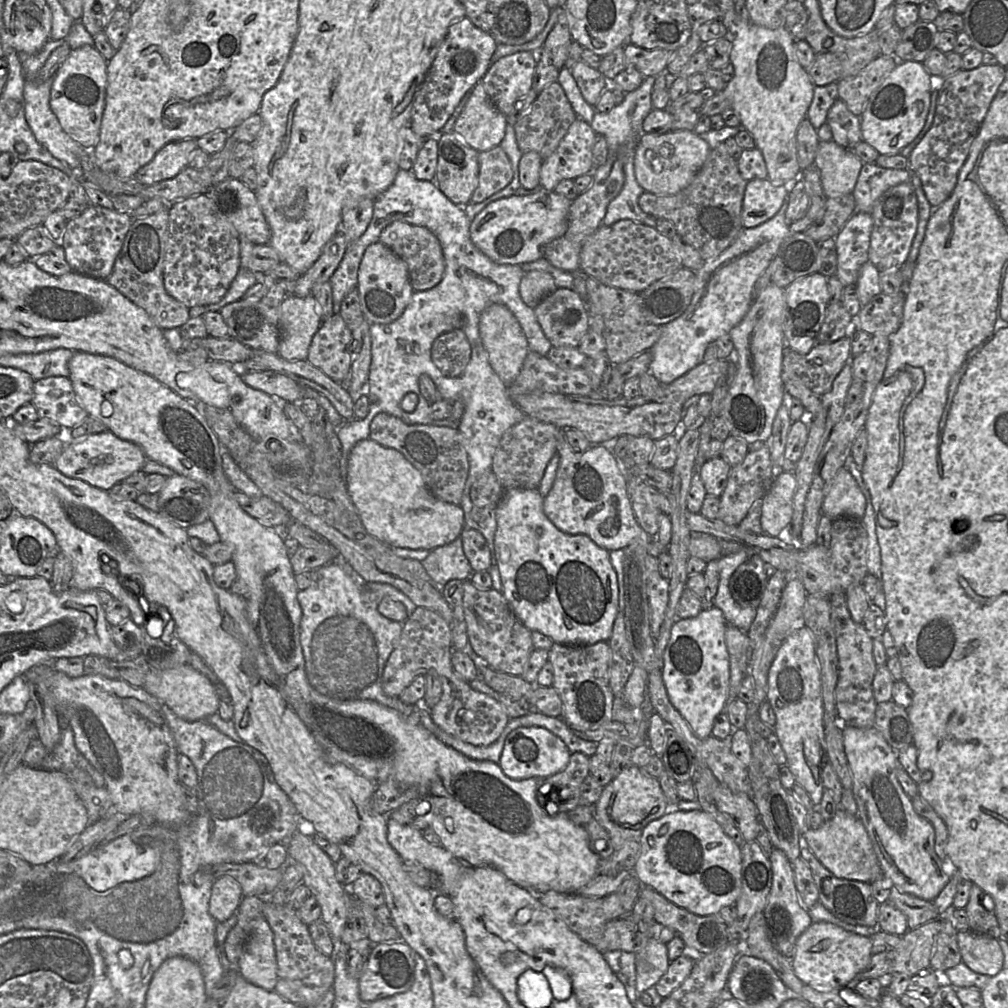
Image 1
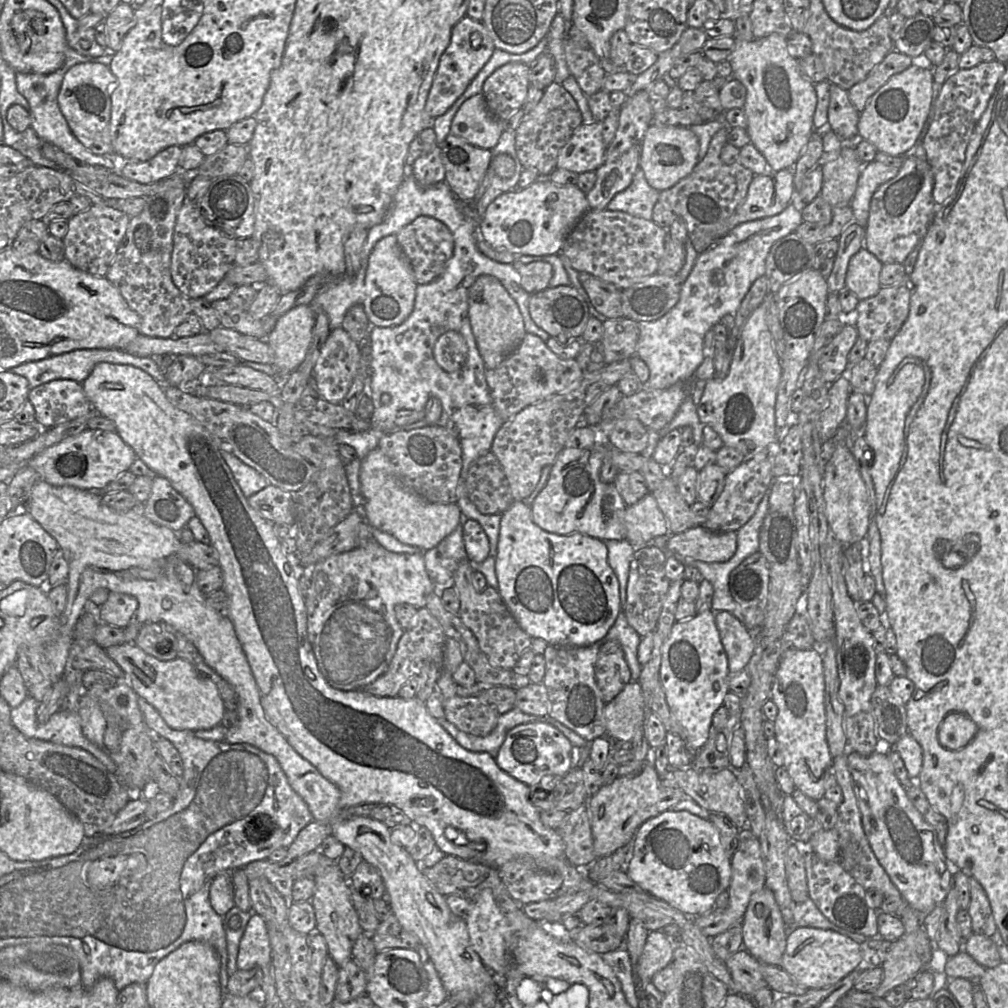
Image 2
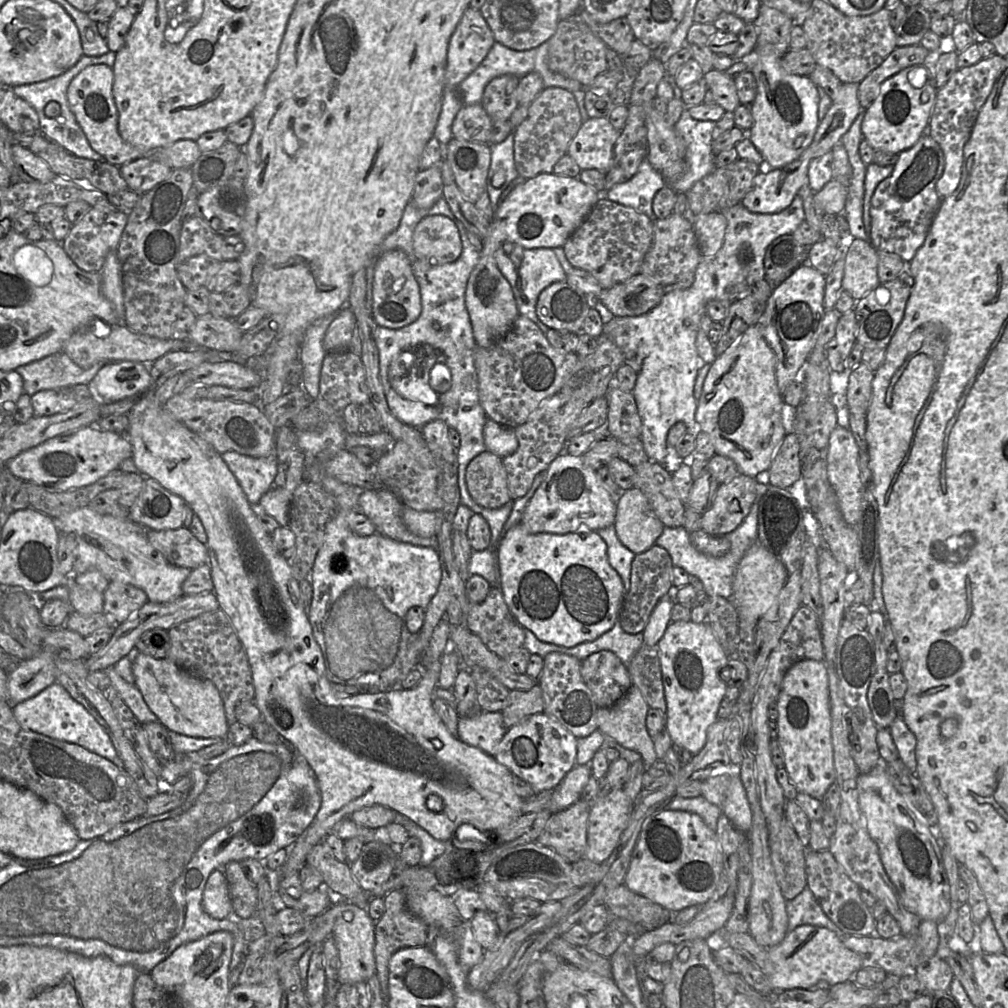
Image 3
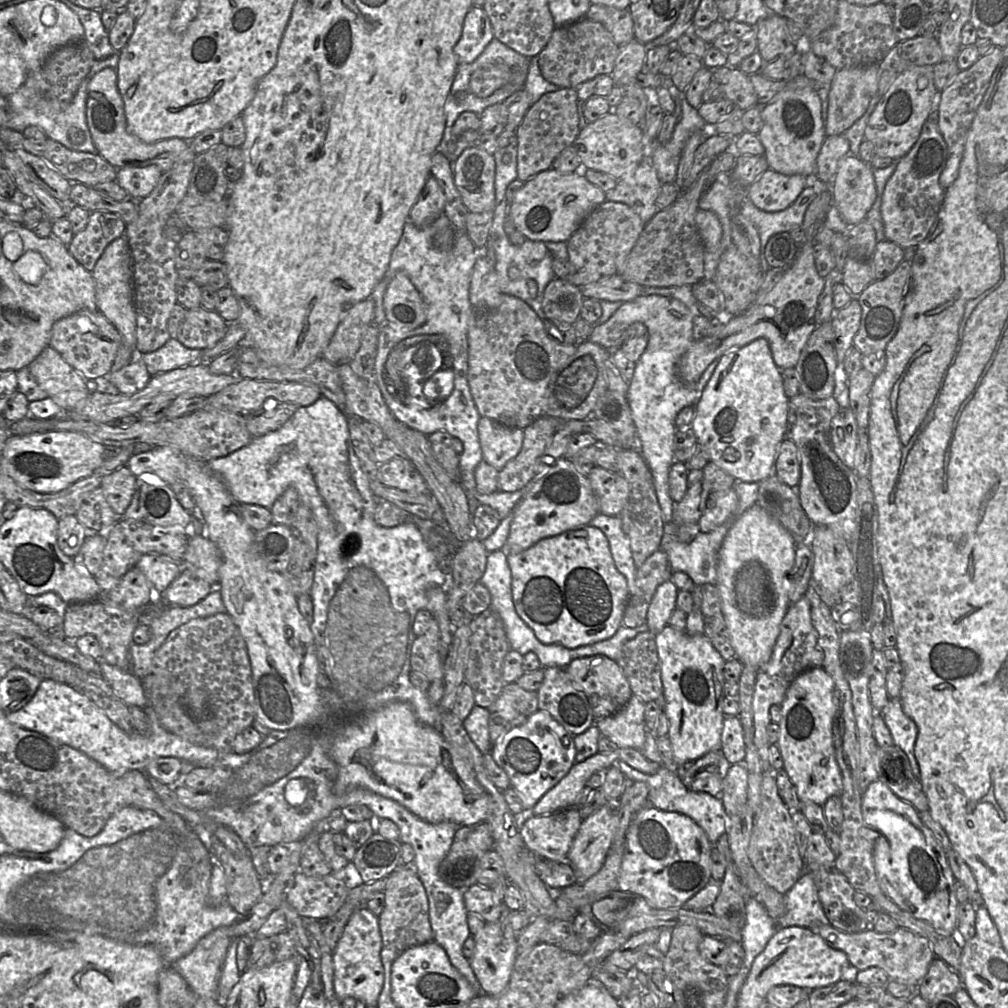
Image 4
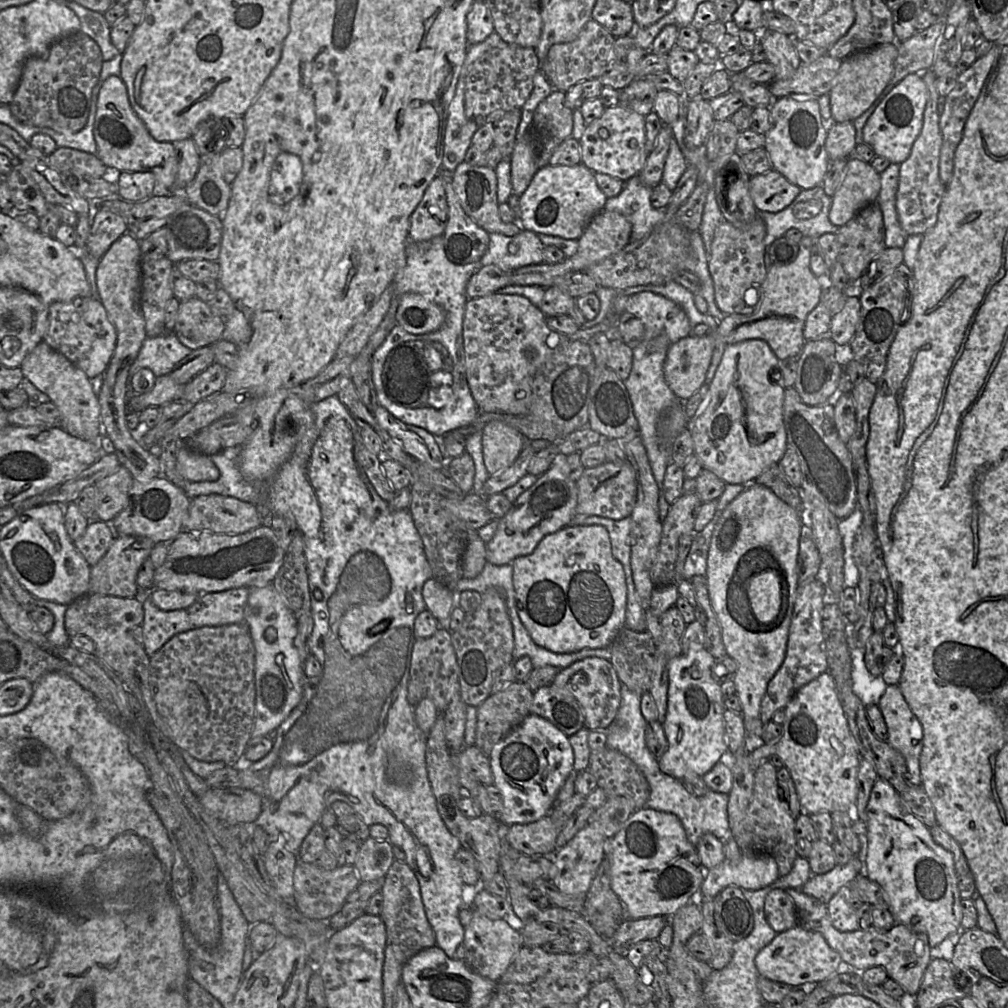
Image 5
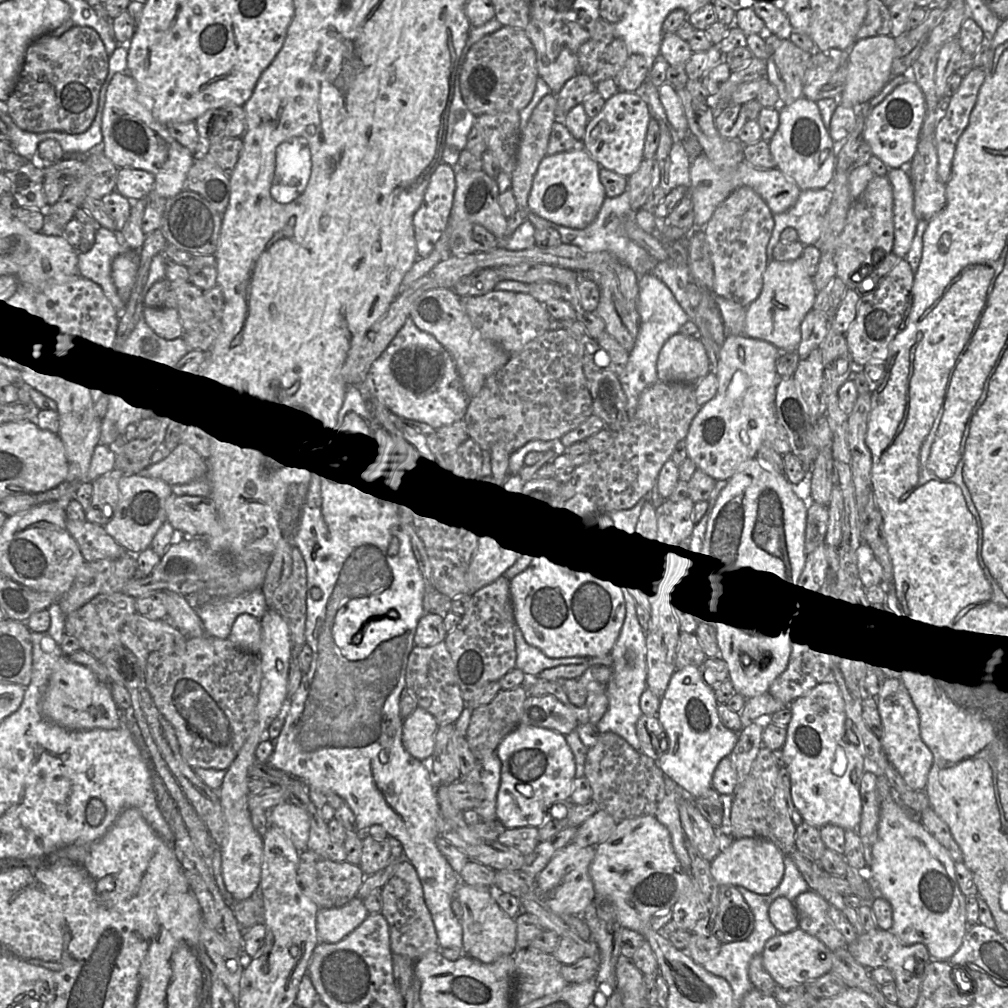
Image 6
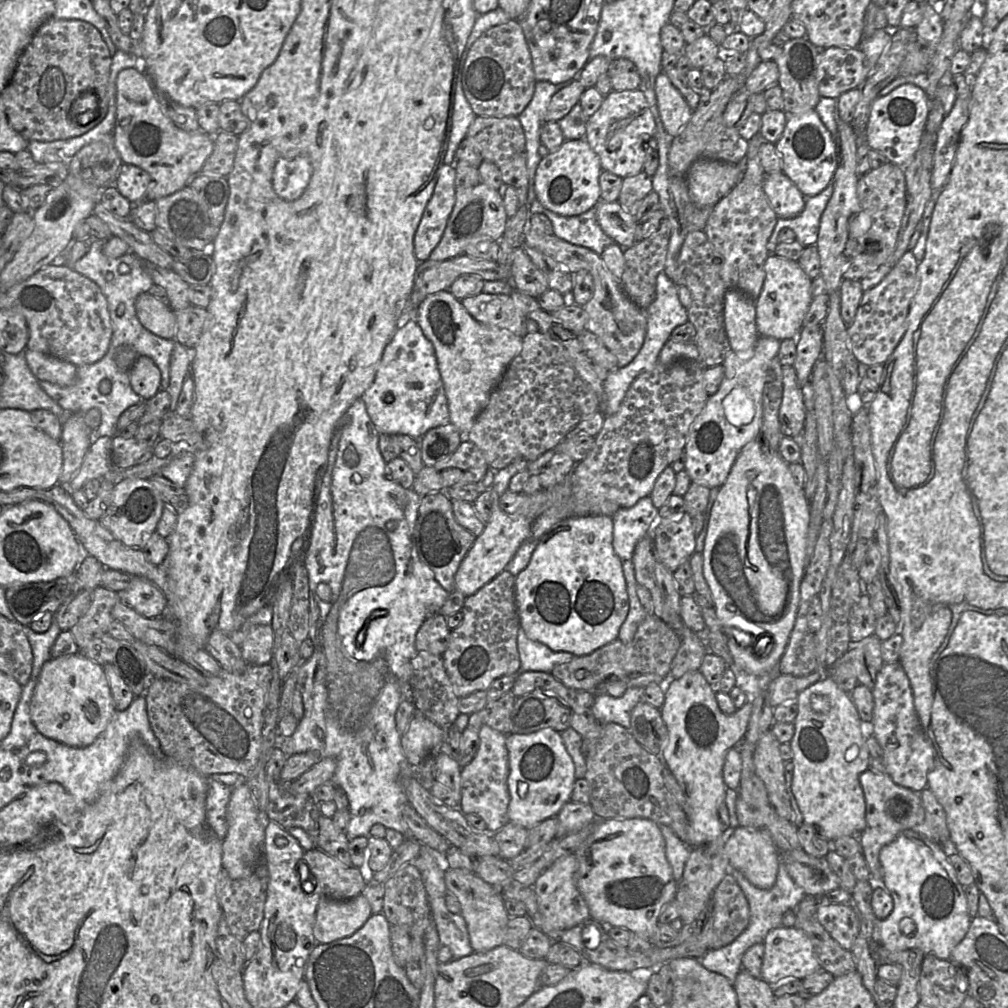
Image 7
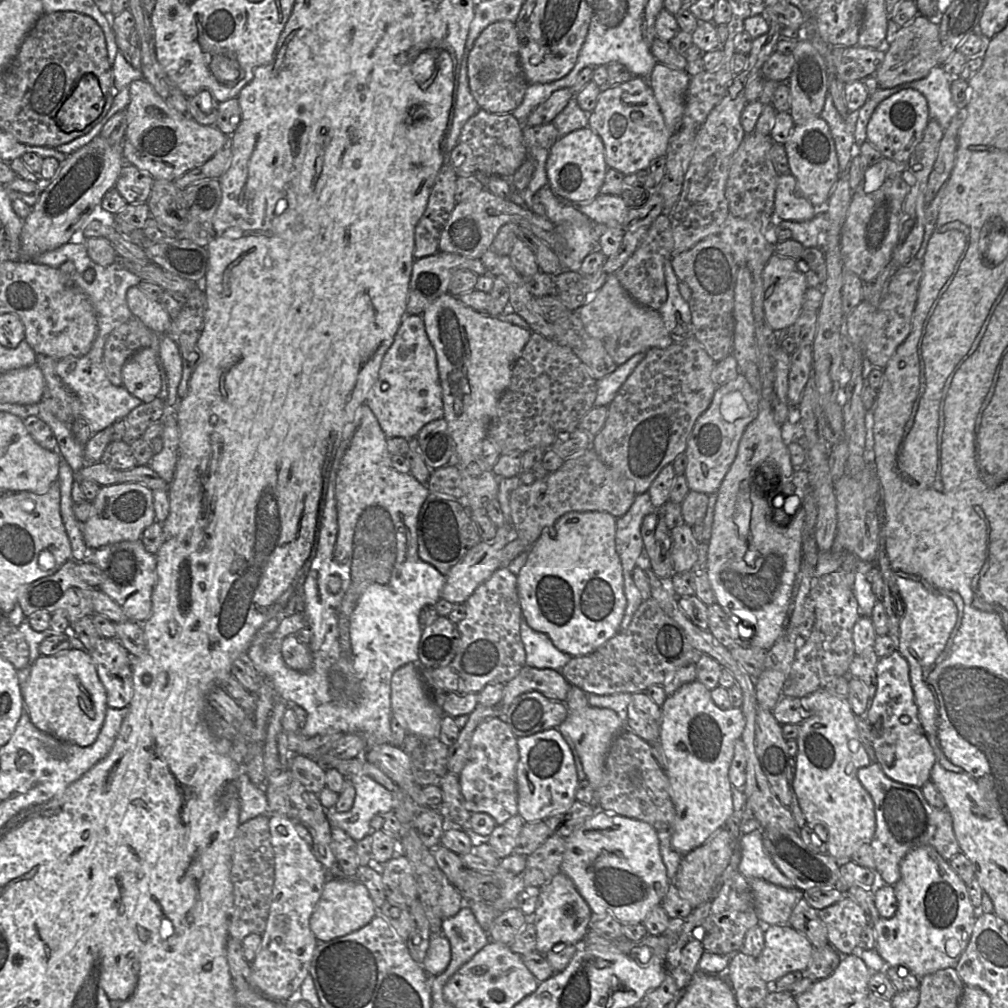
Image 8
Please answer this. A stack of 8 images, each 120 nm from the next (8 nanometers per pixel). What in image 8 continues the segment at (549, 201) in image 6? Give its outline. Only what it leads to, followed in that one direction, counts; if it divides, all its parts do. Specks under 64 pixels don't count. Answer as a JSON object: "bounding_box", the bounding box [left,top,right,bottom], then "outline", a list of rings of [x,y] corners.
{"bounding_box":[546,126,608,203],"outline":[[[587,126],[561,136],[550,148],[546,162],[548,185],[558,197],[573,203],[589,202],[600,193],[608,168],[603,141]]]}

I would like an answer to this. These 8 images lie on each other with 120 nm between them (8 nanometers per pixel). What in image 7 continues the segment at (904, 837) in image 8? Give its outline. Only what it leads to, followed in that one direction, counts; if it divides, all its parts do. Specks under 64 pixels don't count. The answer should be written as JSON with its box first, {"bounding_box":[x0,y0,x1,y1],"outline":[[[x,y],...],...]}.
{"bounding_box":[858,770,941,880],"outline":[[[866,770],[860,774],[859,781],[865,799],[866,827],[858,839],[871,876],[877,880],[882,880],[882,867],[879,861],[880,851],[903,831],[914,831],[941,845],[937,833],[927,820],[919,793],[897,785],[887,773],[875,773]]]}

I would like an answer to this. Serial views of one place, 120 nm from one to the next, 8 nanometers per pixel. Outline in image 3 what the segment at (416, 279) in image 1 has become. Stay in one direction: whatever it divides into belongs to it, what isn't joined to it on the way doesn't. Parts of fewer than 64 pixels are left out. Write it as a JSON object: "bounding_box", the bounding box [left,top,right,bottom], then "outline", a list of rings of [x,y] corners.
{"bounding_box":[413,214,462,265],"outline":[[[441,214],[423,217],[413,232],[413,252],[416,258],[432,265],[455,261],[462,252],[455,223]]]}

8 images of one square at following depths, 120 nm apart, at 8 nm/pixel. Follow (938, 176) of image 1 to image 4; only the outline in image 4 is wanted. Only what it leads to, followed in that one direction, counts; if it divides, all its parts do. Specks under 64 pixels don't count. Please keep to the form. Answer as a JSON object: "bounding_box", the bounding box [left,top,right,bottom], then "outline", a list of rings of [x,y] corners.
{"bounding_box":[938,47,1002,189],"outline":[[[994,47],[991,53],[980,57],[971,67],[960,71],[949,86],[938,92],[938,127],[946,142],[948,157],[940,177],[940,184],[948,189],[957,179],[961,166],[967,133],[972,125],[993,74],[1002,59],[1002,48]]]}

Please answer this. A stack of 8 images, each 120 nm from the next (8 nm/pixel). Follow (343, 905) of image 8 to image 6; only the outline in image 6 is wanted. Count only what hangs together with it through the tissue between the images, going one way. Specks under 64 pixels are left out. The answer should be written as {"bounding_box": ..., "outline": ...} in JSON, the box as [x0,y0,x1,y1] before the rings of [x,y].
{"bounding_box":[316,897,368,942],"outline":[[[357,897],[341,907],[319,908],[316,919],[319,942],[341,941],[356,929],[368,914],[363,900]]]}

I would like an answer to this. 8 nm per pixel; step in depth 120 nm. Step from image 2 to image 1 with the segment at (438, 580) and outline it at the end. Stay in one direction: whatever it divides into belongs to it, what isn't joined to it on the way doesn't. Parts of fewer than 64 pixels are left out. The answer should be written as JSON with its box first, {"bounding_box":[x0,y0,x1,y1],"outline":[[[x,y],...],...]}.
{"bounding_box":[421,536,474,587],"outline":[[[461,536],[432,550],[421,563],[431,581],[439,587],[453,579],[461,581],[471,579],[474,572],[464,554]]]}

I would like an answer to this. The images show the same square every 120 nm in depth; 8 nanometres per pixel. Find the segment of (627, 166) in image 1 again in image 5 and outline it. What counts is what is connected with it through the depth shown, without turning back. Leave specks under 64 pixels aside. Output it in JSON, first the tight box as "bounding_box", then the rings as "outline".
{"bounding_box":[605,174,666,242],"outline":[[[636,174],[625,181],[617,196],[607,198],[605,209],[623,214],[631,223],[630,242],[647,237],[666,217],[666,207],[656,208],[652,205],[652,190]]]}

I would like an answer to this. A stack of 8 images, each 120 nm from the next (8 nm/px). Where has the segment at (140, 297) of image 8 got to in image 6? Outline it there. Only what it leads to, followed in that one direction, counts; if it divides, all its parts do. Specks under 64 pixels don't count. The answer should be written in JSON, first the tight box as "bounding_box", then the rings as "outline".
{"bounding_box":[143,306,184,340],"outline":[[[144,306],[143,317],[151,330],[163,340],[173,340],[184,334],[176,308]]]}

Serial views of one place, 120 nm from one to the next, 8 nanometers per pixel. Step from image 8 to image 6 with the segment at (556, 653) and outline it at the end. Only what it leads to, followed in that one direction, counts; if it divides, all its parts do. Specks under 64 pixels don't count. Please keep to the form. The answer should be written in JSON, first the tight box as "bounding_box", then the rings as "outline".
{"bounding_box":[514,623,593,677],"outline":[[[515,623],[514,637],[516,644],[516,667],[521,669],[527,677],[537,677],[548,668],[558,665],[584,664],[593,657],[571,656],[551,658],[546,656],[539,648],[530,645],[524,638],[520,627]]]}

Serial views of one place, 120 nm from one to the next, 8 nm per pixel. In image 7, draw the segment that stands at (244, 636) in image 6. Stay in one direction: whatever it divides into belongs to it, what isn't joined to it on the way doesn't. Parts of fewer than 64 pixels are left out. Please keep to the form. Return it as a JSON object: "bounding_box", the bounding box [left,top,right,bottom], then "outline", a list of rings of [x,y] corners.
{"bounding_box":[242,625,273,665],"outline":[[[271,625],[254,626],[242,644],[242,657],[248,664],[263,665],[270,662],[273,656],[273,634]]]}

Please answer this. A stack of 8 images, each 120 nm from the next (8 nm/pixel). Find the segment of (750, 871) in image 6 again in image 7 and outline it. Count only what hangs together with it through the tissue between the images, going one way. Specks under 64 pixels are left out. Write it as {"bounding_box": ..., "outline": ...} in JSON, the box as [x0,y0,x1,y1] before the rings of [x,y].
{"bounding_box":[724,826,780,889],"outline":[[[739,826],[725,842],[724,850],[730,867],[739,871],[752,885],[761,889],[773,887],[780,851],[766,830]]]}

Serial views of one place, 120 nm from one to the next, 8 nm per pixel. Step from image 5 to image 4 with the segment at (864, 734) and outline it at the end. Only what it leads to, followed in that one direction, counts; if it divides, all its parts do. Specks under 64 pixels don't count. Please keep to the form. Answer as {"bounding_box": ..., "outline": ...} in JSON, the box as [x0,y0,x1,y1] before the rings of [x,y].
{"bounding_box":[876,745,929,812],"outline":[[[896,745],[885,748],[878,746],[876,751],[876,769],[878,779],[884,782],[896,796],[911,804],[918,812],[929,809],[928,799],[923,791],[920,779],[914,776],[908,756],[901,748]]]}

